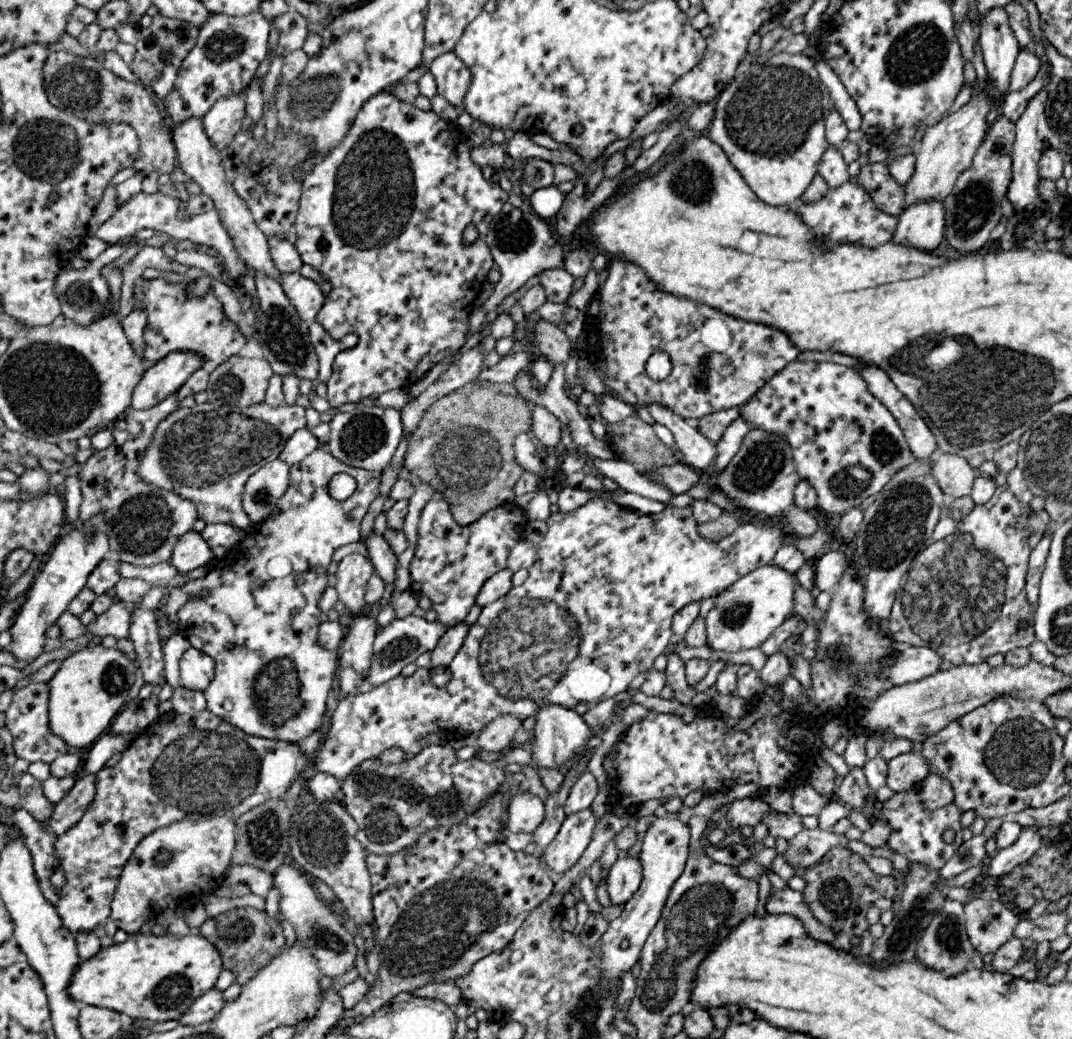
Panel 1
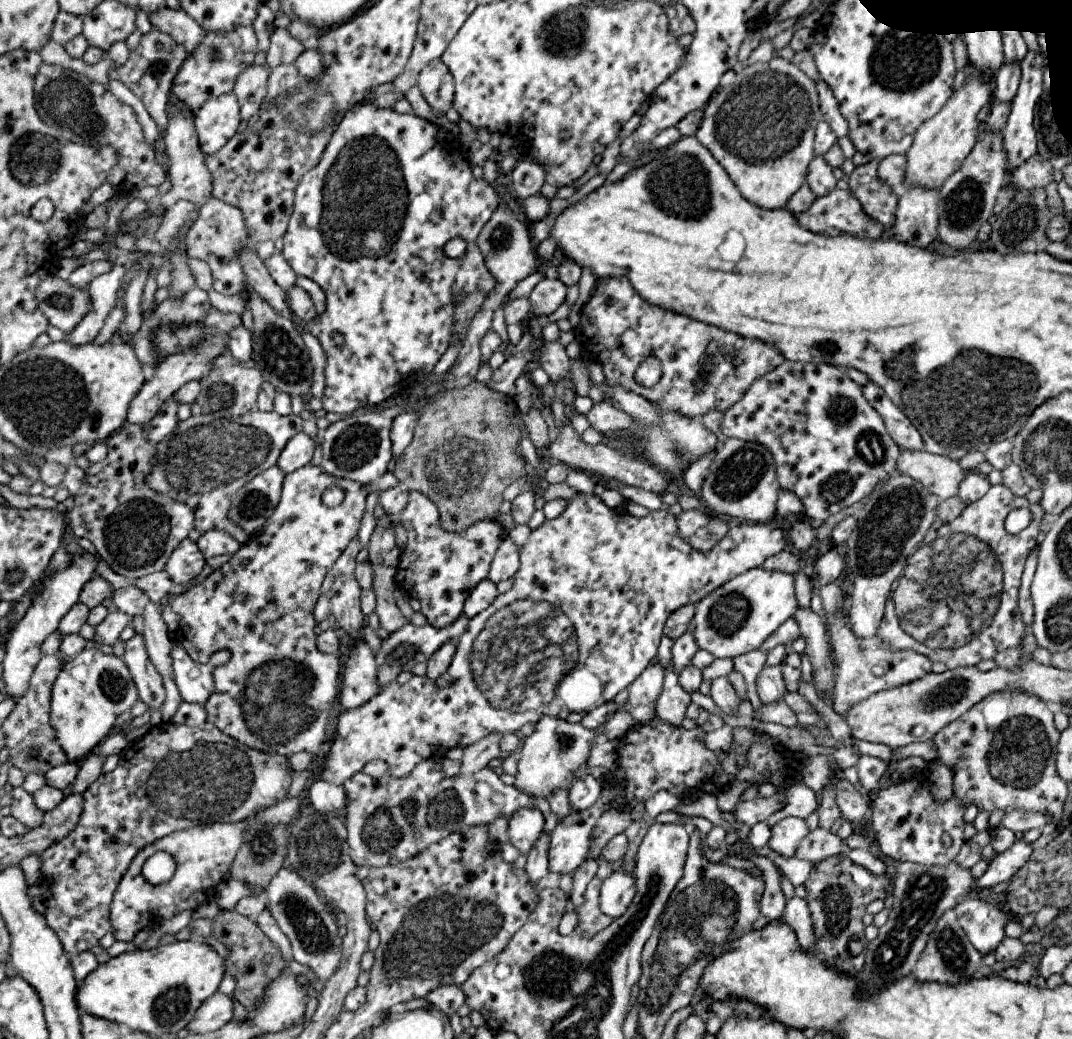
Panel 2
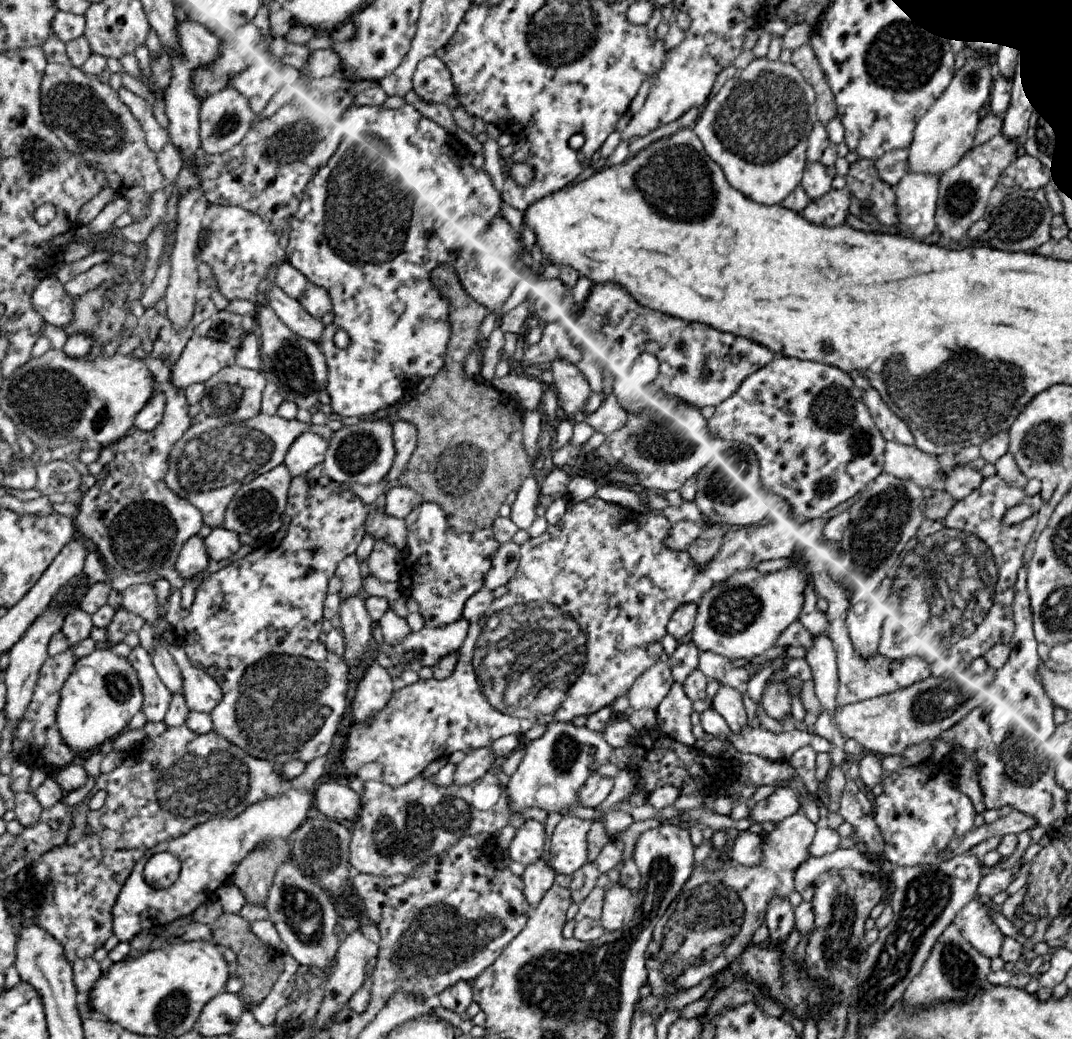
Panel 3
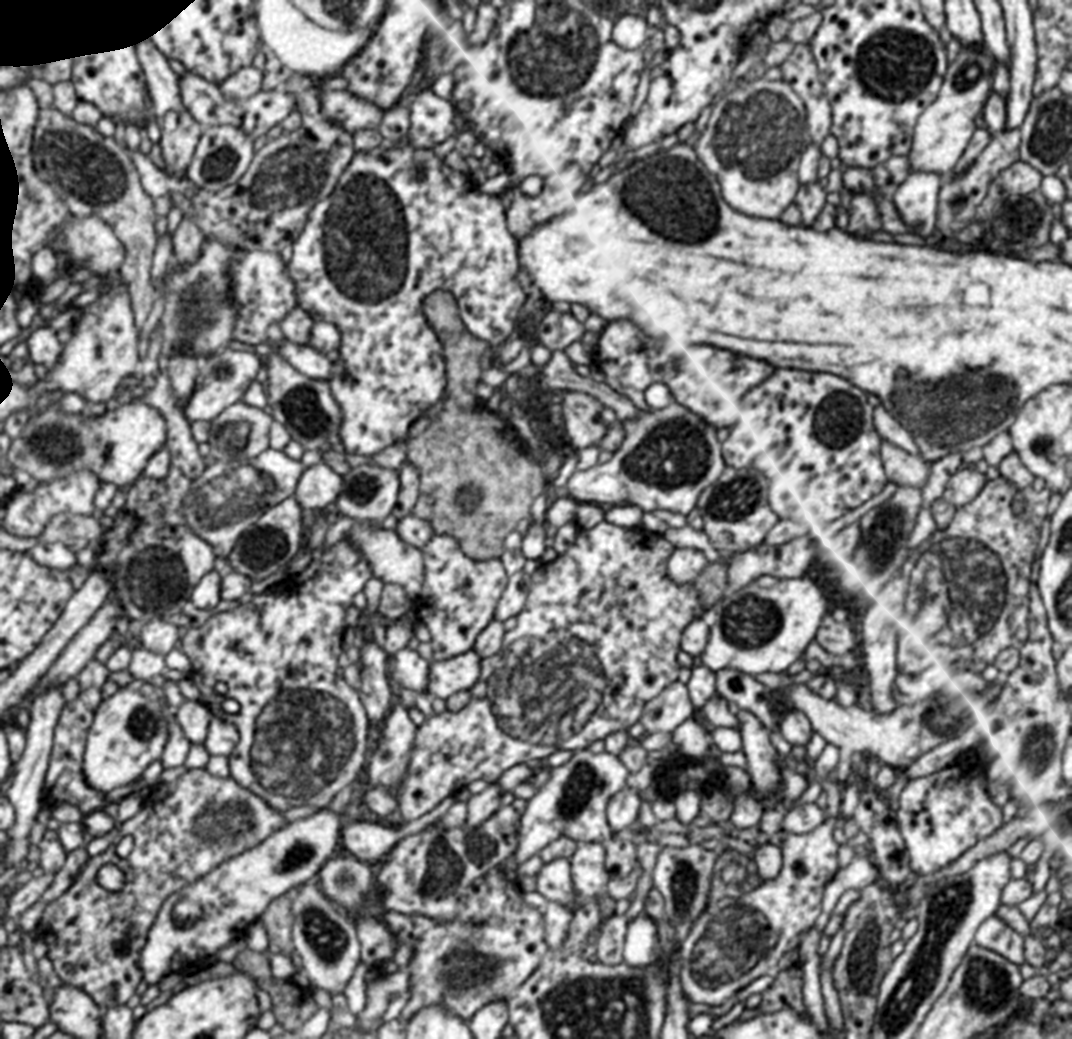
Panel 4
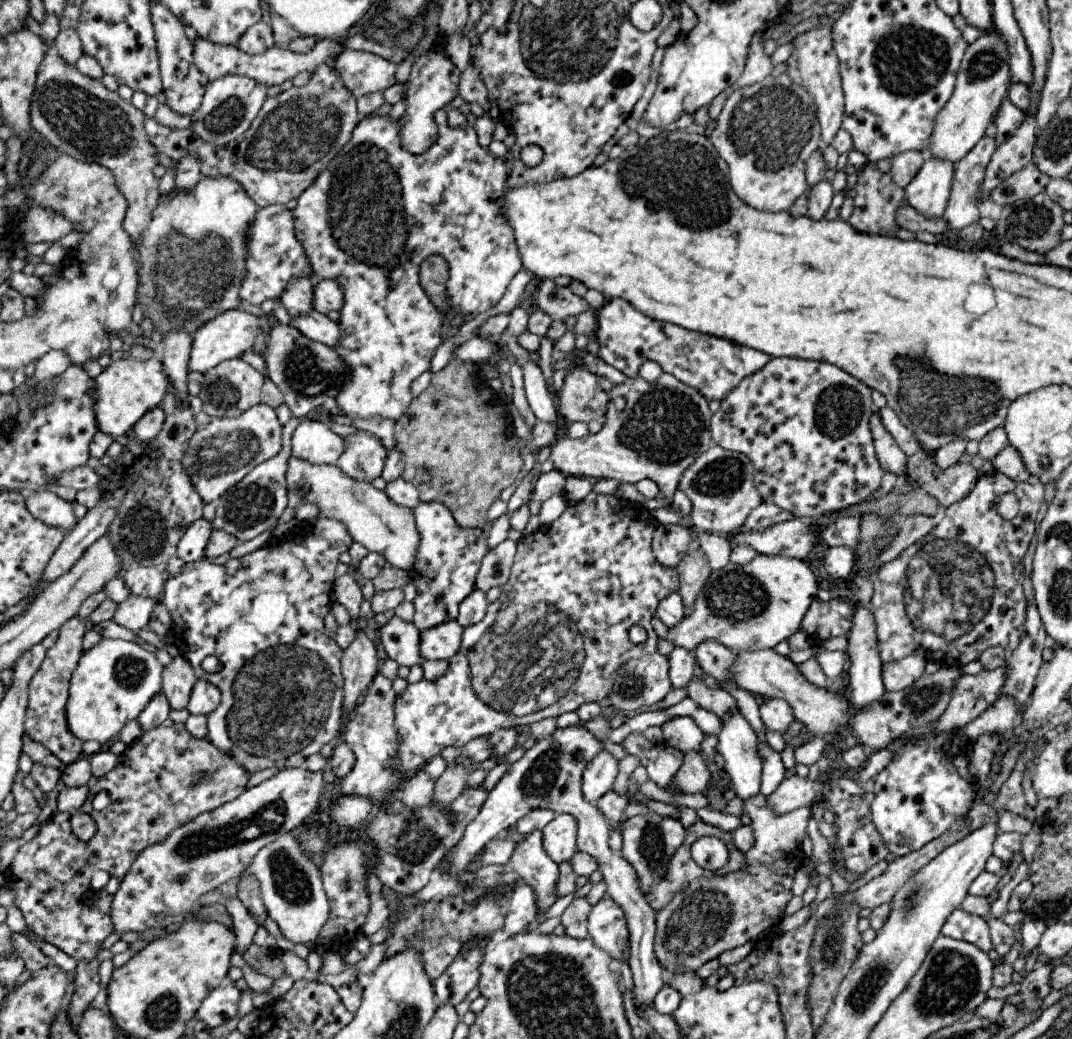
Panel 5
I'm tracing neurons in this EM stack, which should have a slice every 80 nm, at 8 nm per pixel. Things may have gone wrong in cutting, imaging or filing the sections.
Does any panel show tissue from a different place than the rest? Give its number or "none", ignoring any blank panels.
none

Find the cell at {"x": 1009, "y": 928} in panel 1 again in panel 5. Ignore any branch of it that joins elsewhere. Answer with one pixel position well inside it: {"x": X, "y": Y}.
{"x": 969, "y": 928}

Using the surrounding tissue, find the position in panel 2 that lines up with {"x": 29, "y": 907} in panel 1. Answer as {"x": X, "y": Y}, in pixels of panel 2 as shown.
{"x": 27, "y": 920}

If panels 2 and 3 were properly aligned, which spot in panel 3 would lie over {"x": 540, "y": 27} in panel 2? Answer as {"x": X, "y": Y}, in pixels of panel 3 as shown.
{"x": 536, "y": 24}

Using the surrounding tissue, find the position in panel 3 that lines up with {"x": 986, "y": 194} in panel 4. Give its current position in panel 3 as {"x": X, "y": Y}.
{"x": 990, "y": 190}

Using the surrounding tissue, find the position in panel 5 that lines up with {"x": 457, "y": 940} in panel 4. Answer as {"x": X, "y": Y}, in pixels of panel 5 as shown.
{"x": 427, "y": 906}

